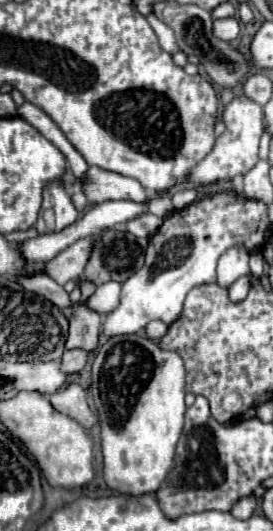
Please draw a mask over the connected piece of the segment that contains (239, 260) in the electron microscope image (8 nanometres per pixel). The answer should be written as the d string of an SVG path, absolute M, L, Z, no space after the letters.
M233 247L219 259L217 283L221 287L229 287L241 275L249 275L249 255L247 251L239 251L239 247Z

